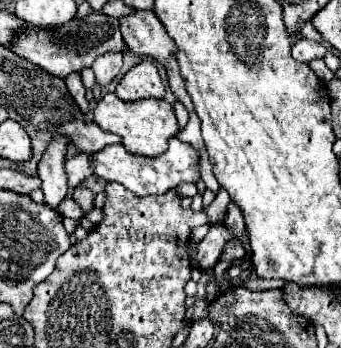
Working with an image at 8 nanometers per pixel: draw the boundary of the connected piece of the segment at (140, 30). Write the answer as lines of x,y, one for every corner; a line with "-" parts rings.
134,11
126,17
120,17
120,29
124,33
124,43
128,45
132,53
136,55
146,53
166,67
170,89
186,105
186,109
192,111
194,105
186,93
186,83
182,83
178,61
176,61
176,45
168,37
156,13
154,11

